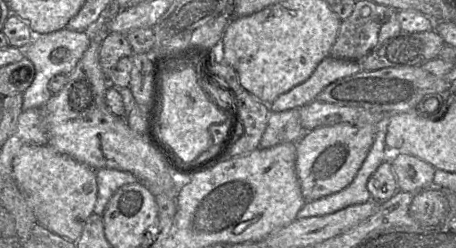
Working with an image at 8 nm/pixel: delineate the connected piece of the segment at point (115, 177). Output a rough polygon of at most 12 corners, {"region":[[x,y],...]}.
{"region":[[95,170],[97,198],[93,213],[102,216],[113,194],[138,182],[130,172]]}

